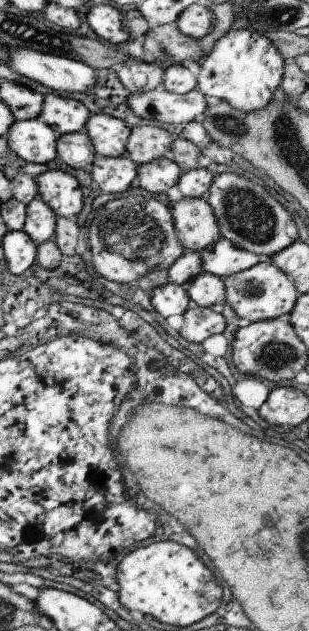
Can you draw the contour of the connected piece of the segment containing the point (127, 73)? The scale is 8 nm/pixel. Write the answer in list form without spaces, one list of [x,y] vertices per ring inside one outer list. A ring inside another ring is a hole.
[[[130,61],[114,69],[123,86],[131,93],[147,93],[162,87],[165,69],[154,63]]]

